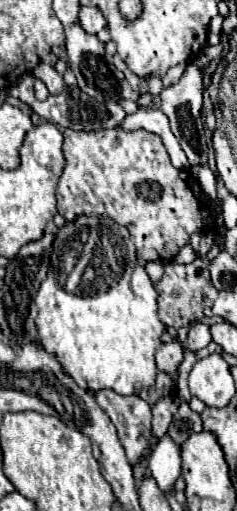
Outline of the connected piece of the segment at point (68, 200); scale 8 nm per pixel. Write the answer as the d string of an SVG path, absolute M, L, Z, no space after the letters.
M121 126L111 130L99 130L99 132L75 132L67 128L63 134L65 134L65 144L63 144L65 168L57 182L57 212L65 220L73 220L81 214L111 216L115 222L129 228L131 240L135 242L137 248L137 256L147 262L173 260L175 254L181 250L181 246L187 244L189 236L195 230L203 232L211 226L213 216L211 216L209 198L203 196L203 190L191 172L187 174L171 166L169 154L163 142L159 140L159 136L145 130L125 132Z

